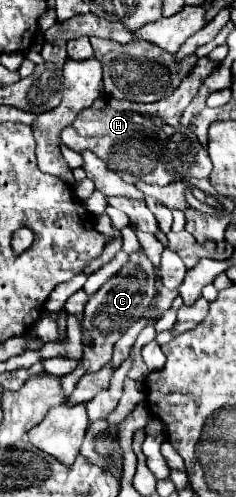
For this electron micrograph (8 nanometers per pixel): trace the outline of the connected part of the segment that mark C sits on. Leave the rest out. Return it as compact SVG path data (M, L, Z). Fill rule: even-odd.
M139 248L139 252L133 252L129 254L129 260L127 264L121 268L119 274L115 274L113 278L109 278L91 298L89 302L85 304L85 310L83 310L83 318L81 318L81 324L83 324L83 330L91 336L91 342L83 346L83 358L79 360L79 366L65 374L61 378L61 386L65 388L65 394L69 396L69 392L73 390L73 386L77 384L77 380L85 374L85 372L95 372L97 368L101 368L103 364L107 364L111 360L111 354L113 354L113 346L115 342L123 336L123 332L127 328L123 328L125 322L135 322L137 318L141 318L141 314L149 308L149 304L153 302L153 296L155 296L155 288L157 286L157 280L155 280L155 272L153 272L153 264L151 260L145 256L143 248Z

